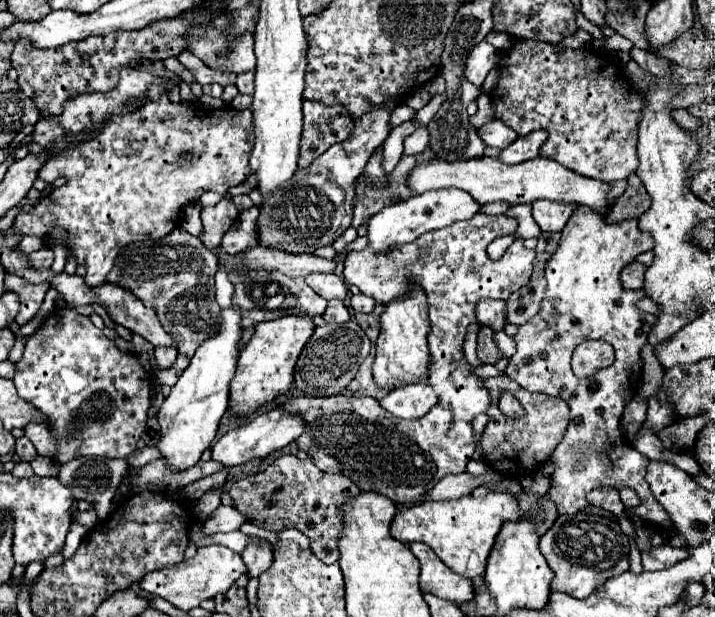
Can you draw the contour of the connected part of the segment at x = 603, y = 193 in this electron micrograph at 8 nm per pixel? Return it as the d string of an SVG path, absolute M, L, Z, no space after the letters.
M436 157L414 167L406 183L418 195L430 189L458 187L470 193L480 205L492 203L492 201L508 201L512 205L518 205L518 203L534 203L538 199L548 199L548 201L560 201L560 203L586 205L600 213L610 209L606 199L610 191L608 183L582 177L546 157L536 157L518 165L504 165L498 157L480 157L470 161L440 161L440 157Z

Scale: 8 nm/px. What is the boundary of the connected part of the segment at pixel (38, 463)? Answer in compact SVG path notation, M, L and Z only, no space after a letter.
M36 457L32 463L34 473L40 477L56 477L59 472L60 465L48 457Z

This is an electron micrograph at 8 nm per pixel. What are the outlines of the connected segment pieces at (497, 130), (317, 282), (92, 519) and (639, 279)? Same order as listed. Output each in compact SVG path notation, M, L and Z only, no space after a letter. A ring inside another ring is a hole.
M494 119L490 123L486 123L484 127L480 127L478 131L480 139L484 141L484 145L488 147L496 147L496 149L506 149L512 141L516 141L516 131L510 129L508 125L504 125L502 121Z
M312 273L306 277L306 283L324 299L340 299L344 301L348 295L348 287L336 273Z
M90 509L90 511L78 511L78 513L74 515L74 521L80 523L80 525L86 525L86 527L92 527L92 525L96 525L98 517L96 517L96 511Z
M638 261L628 263L620 273L624 289L642 289L644 287L644 269L646 267L642 263L638 263Z

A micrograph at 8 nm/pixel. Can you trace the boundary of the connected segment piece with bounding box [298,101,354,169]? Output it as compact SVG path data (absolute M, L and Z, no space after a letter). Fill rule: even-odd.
M304 101L304 131L300 145L298 167L308 167L334 143L344 141L352 133L354 121L342 105L324 105L318 101Z

